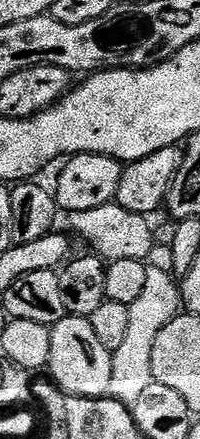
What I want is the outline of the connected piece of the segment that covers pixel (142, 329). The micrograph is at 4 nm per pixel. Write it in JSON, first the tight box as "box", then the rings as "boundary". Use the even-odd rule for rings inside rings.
{"box":[108,265,182,407],"boundary":[[[148,265],[146,283],[138,299],[128,306],[130,311],[130,328],[126,331],[126,339],[122,347],[112,355],[112,370],[110,371],[110,387],[108,397],[114,401],[121,401],[129,407],[150,387],[152,382],[152,352],[154,339],[158,339],[158,331],[166,327],[176,317],[181,316],[182,302],[180,299],[180,286],[177,278],[172,273],[158,271]]]}

